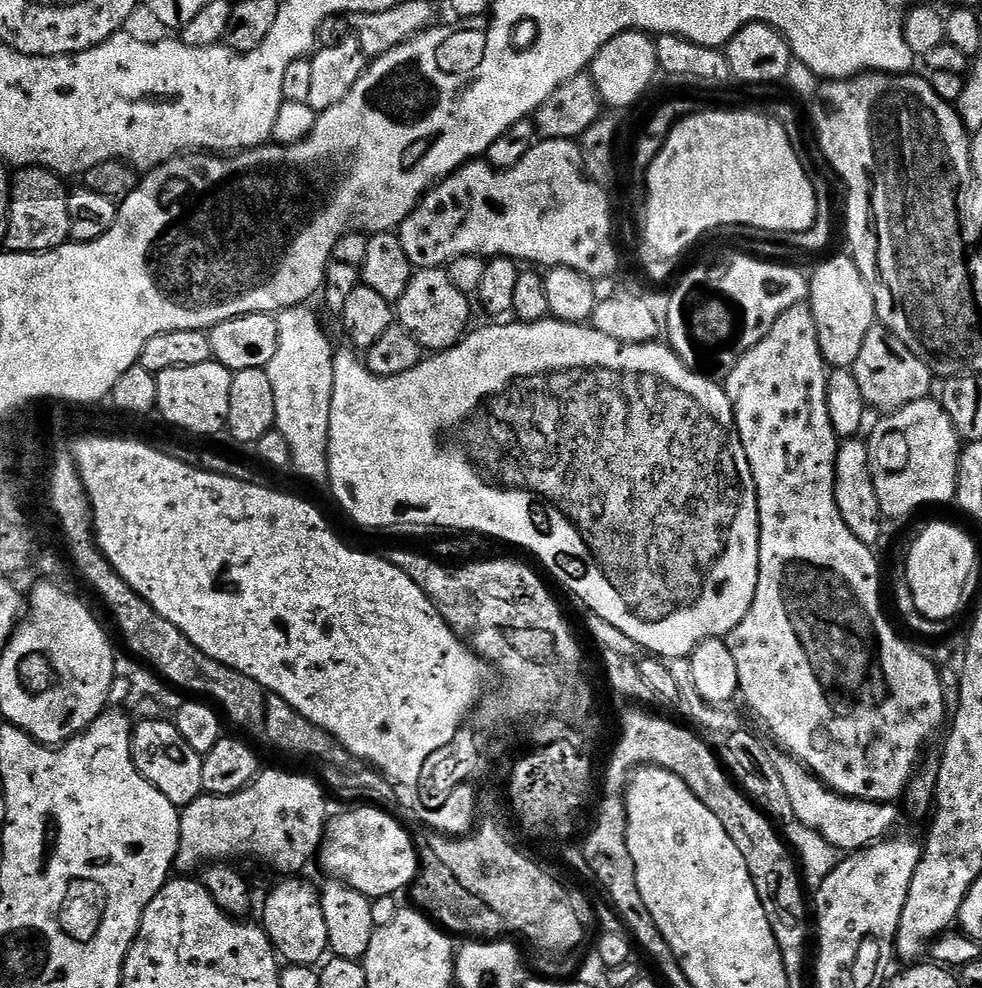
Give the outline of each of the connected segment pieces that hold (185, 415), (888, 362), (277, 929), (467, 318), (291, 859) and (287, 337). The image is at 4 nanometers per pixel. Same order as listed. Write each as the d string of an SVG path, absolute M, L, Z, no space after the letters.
M207 360L198 366L182 366L171 368L156 373L156 385L158 386L158 398L156 399L156 412L168 424L176 428L185 428L196 436L212 436L215 432L223 433L228 423L230 414L230 386L233 373L226 366L222 366L216 360Z
M873 326L862 342L862 350L852 363L850 371L858 378L858 387L869 409L877 408L880 414L896 412L914 402L925 399L934 383L928 367L907 348L889 328Z
M302 878L281 879L281 884L265 898L262 927L264 933L268 936L268 944L271 945L271 947L276 947L277 950L280 951L282 959L289 960L292 964L317 963L316 965L319 965L330 952L328 927L326 926L326 914L324 913L324 902L318 888L315 888L314 885L307 884L306 881L300 879Z
M421 268L398 301L398 323L420 343L425 353L435 354L452 348L464 339L472 320L473 301L450 282L444 268Z
M263 769L251 784L234 795L203 793L181 809L175 869L188 874L198 865L228 862L250 851L283 870L283 875L297 875L309 865L304 857L313 859L319 853L329 814L324 792L314 779L282 770Z
M308 306L285 308L276 316L278 322L278 350L267 366L270 386L274 386L275 431L290 442L292 455L291 467L296 468L300 476L305 476L312 484L324 484L328 478L328 439L330 438L330 414L332 413L332 395L334 394L334 347L320 326L315 314Z

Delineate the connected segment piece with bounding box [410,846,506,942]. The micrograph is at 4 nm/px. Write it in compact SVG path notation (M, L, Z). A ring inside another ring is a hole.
M424 846L418 852L418 867L416 869L416 878L410 885L412 892L411 903L419 911L423 912L433 924L439 926L443 931L451 934L453 937L468 936L464 938L475 938L480 942L496 942L501 939L500 936L506 932L506 925L502 914L497 914L482 902L446 866L442 866L442 861L435 856L434 850L430 846Z

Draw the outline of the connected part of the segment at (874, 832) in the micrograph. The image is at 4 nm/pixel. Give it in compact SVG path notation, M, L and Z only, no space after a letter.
M788 758L785 761L780 764L782 786L786 786L786 798L790 798L790 806L794 806L794 814L806 827L817 832L823 840L833 844L837 850L851 854L885 839L891 833L888 831L895 826L901 812L895 803L854 800L851 796L842 796L820 781L813 772L808 771L799 760Z

